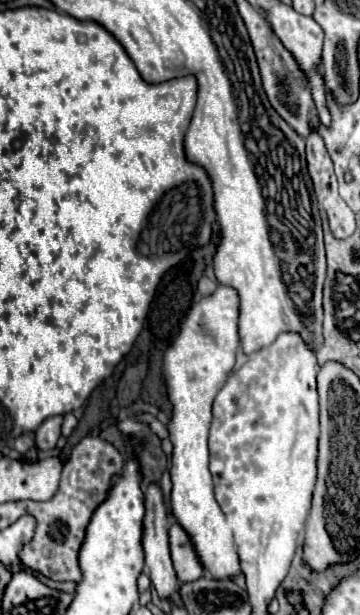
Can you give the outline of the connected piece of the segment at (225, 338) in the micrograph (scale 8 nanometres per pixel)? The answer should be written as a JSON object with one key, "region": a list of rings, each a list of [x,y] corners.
{"region":[[[218,286],[214,294],[198,297],[184,316],[180,330],[172,344],[162,352],[162,380],[168,390],[168,402],[172,404],[172,414],[166,422],[170,442],[174,446],[172,450],[172,492],[170,492],[170,512],[172,518],[186,530],[186,534],[192,540],[194,552],[198,562],[206,572],[212,574],[216,580],[236,580],[242,574],[240,558],[234,550],[232,532],[226,524],[226,518],[214,498],[214,486],[212,486],[212,474],[208,470],[208,430],[212,424],[212,402],[216,398],[216,392],[224,386],[228,374],[234,368],[234,360],[238,354],[240,338],[238,338],[238,310],[240,300],[238,292],[230,286]]]}

